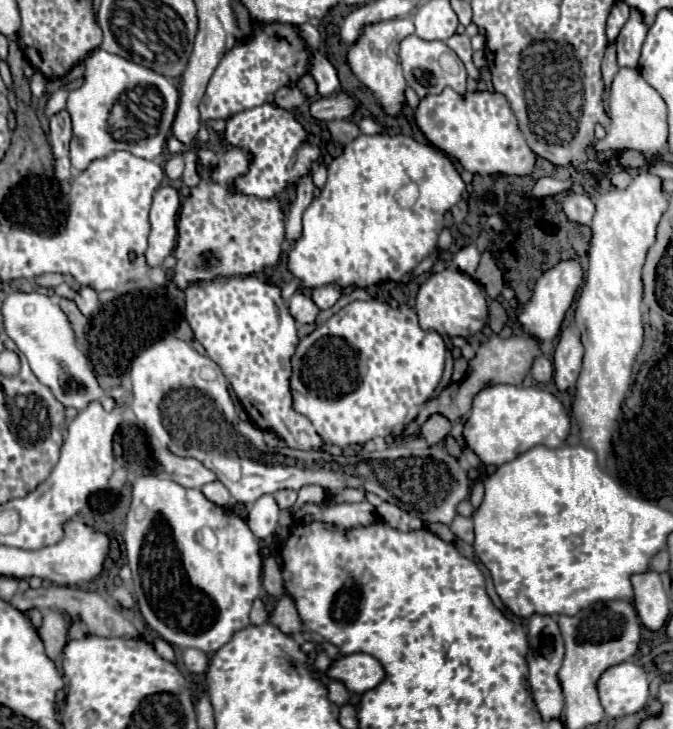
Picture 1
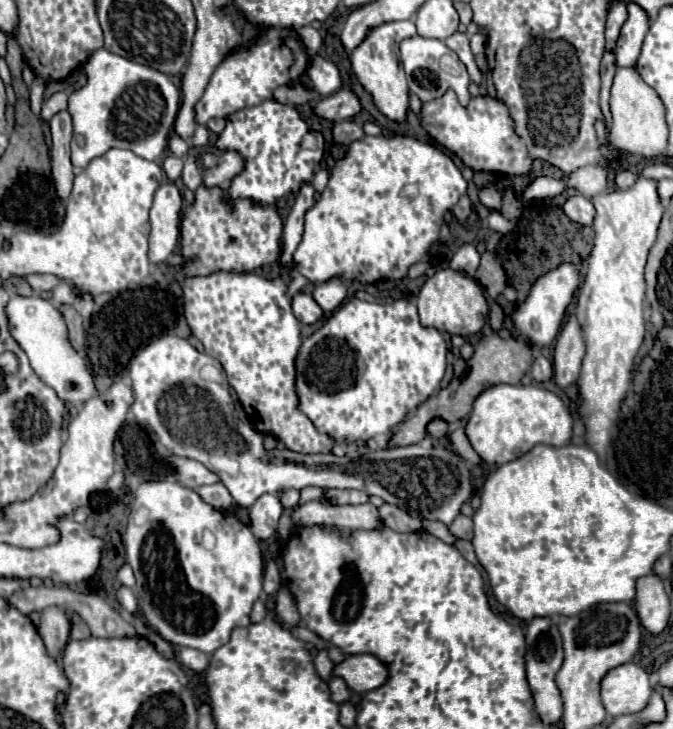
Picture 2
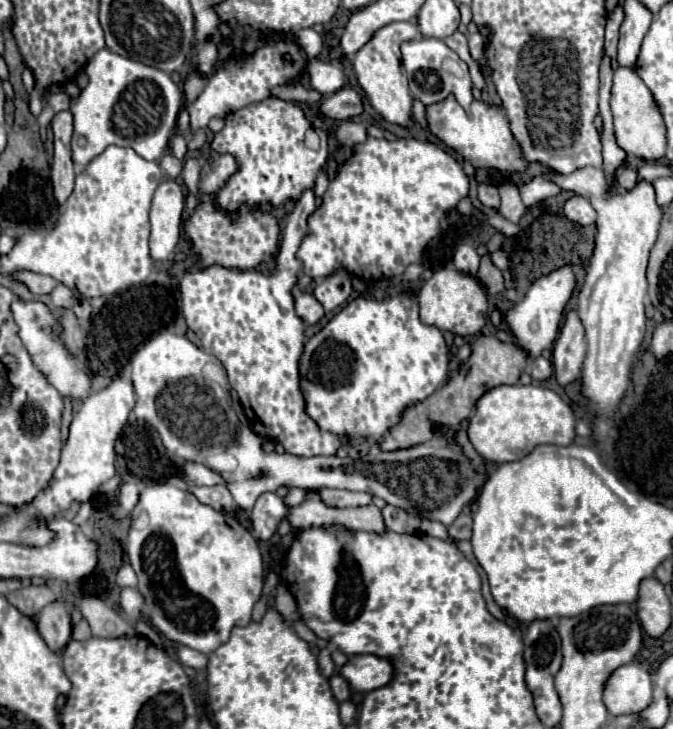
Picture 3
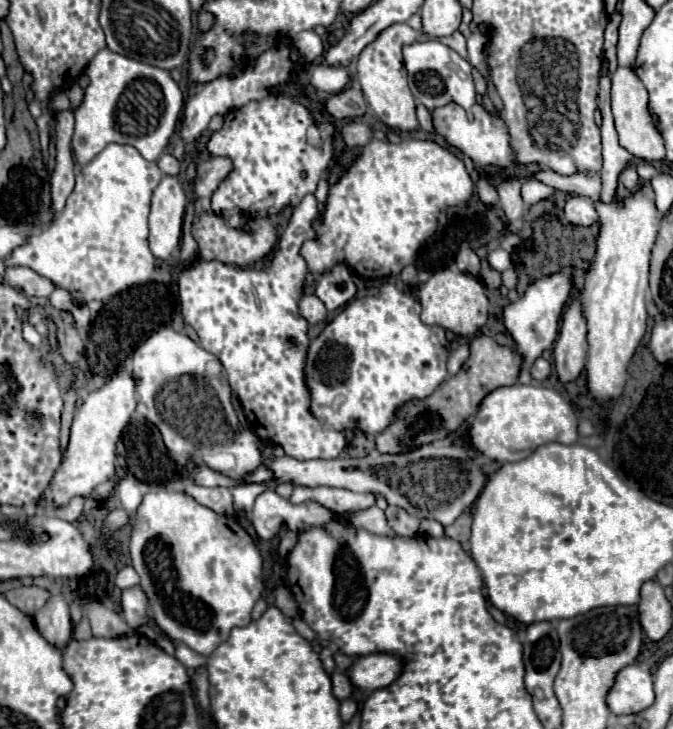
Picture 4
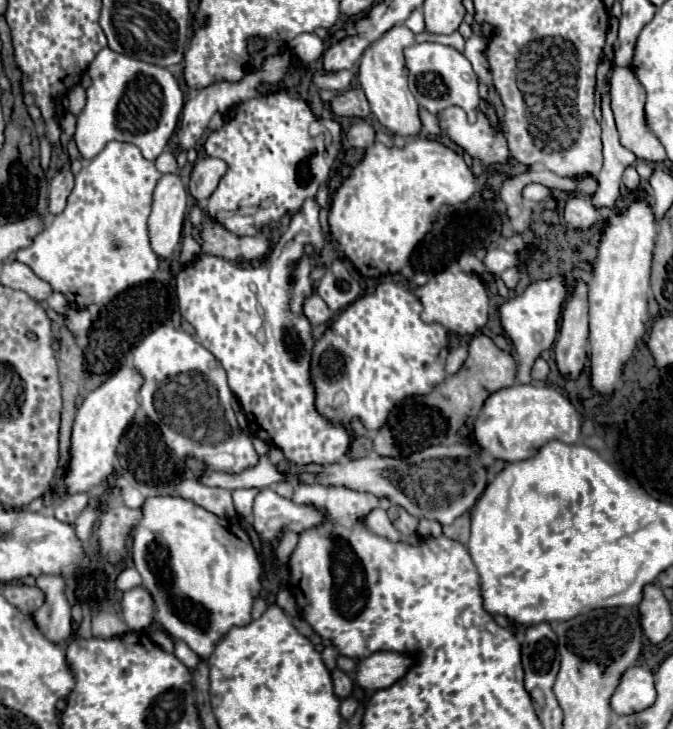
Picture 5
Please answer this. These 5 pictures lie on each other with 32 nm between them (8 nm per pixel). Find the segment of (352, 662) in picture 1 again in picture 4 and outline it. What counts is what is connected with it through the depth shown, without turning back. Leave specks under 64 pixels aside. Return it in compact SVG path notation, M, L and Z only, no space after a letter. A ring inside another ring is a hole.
M370 654L354 660L350 680L360 690L380 690L390 686L404 670L404 660L394 654Z

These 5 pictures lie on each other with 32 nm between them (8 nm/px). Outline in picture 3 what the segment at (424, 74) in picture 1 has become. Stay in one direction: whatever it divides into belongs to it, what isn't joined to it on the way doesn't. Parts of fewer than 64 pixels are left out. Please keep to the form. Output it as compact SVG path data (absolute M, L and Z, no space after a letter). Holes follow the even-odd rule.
M418 38L418 40L412 40L412 42L404 42L402 44L402 62L404 62L406 74L408 74L410 92L424 106L440 104L448 96L454 96L456 102L464 110L468 110L470 104L474 102L472 78L470 78L470 72L468 72L468 64L464 60L460 60L460 56L454 50L450 50L446 44L442 44L442 40Z

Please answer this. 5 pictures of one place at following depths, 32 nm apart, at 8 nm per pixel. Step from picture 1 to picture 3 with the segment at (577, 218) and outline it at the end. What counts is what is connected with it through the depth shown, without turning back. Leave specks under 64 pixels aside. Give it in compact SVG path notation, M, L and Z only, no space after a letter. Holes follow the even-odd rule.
M572 196L564 204L564 214L570 222L576 222L582 226L590 226L596 222L596 210L592 208L590 200L584 196Z

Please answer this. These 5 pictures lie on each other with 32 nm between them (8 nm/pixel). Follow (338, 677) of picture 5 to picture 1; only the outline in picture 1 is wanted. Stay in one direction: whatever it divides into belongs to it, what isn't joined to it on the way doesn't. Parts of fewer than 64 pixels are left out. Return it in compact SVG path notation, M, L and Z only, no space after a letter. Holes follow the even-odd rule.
M332 680L332 682L328 684L328 692L330 692L330 700L332 700L334 704L342 706L342 704L348 702L350 692L346 690L346 686L344 686L340 680Z

